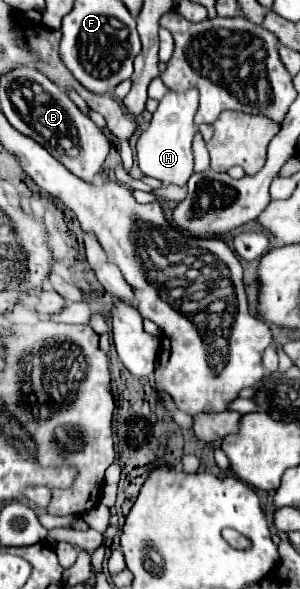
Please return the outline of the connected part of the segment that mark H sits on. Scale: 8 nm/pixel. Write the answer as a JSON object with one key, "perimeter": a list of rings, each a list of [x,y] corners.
{"perimeter":[[[169,88],[169,92],[159,100],[159,106],[153,112],[149,126],[143,130],[143,134],[137,140],[137,164],[145,176],[157,178],[163,184],[177,184],[177,186],[187,184],[189,176],[193,174],[191,142],[197,130],[193,122],[197,104],[199,104],[197,88],[189,88],[185,92]]]}

